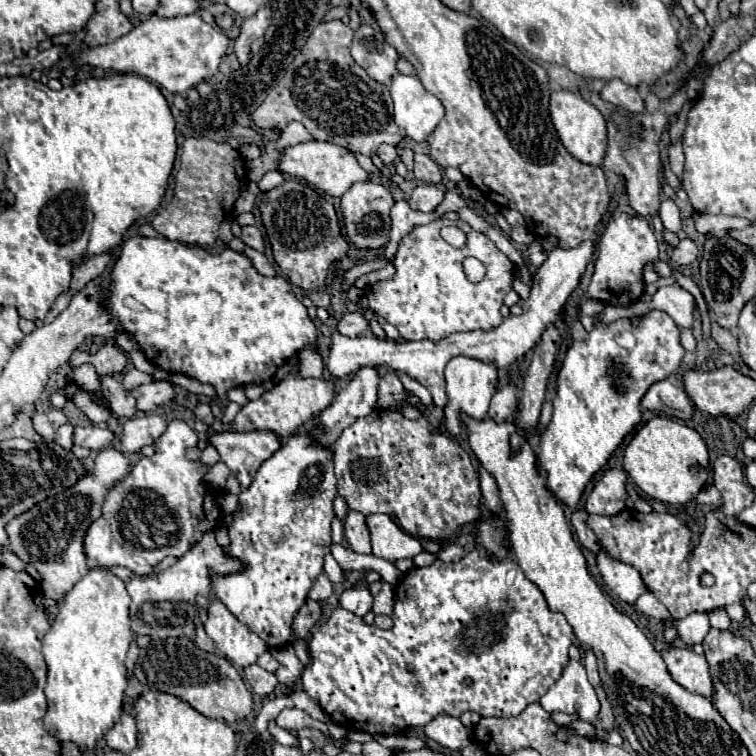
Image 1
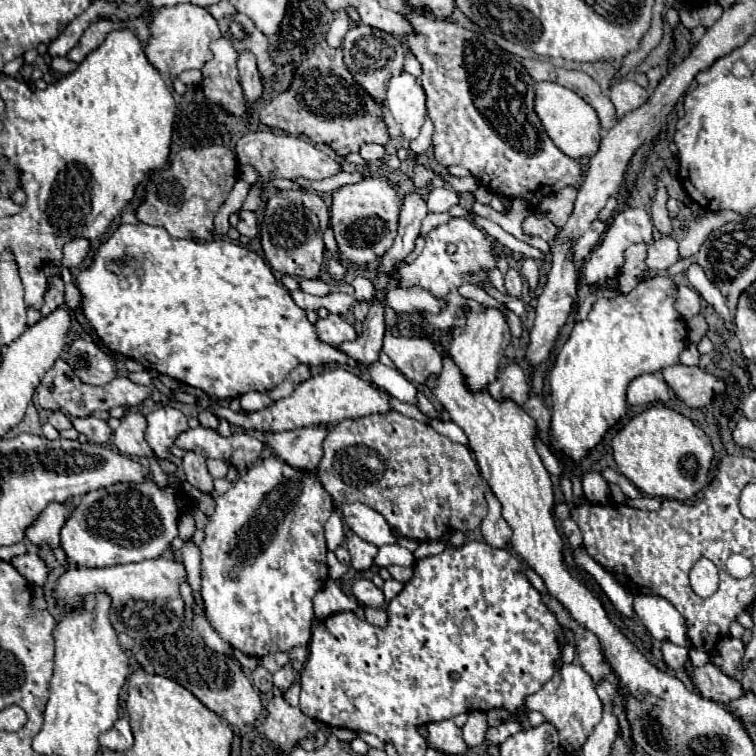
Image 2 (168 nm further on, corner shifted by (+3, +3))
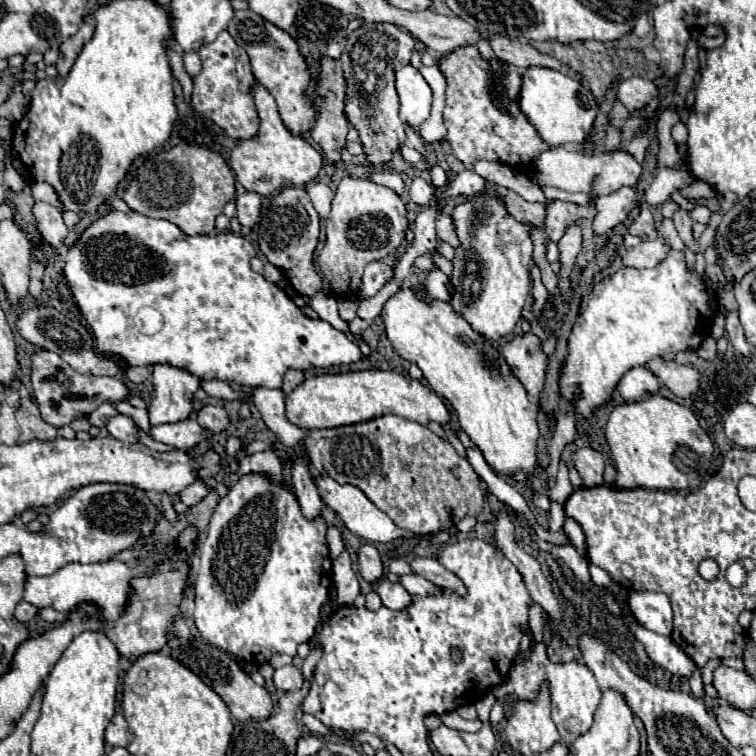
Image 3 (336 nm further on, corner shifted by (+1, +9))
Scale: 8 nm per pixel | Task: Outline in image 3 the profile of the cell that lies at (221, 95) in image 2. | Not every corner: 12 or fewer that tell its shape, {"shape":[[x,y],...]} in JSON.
{"shape":[[228,32],[200,48],[192,106],[234,140],[260,118],[248,54]]}

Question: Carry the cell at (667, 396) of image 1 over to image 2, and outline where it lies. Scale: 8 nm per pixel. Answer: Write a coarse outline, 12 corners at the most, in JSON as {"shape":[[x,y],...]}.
{"shape":[[642,374],[628,386],[630,406],[670,400],[670,388],[656,374]]}

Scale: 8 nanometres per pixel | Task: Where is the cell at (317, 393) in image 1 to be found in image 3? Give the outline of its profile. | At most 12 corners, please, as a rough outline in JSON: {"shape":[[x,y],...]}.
{"shape":[[392,370],[320,374],[286,396],[298,428],[380,414],[448,422],[444,402]]}

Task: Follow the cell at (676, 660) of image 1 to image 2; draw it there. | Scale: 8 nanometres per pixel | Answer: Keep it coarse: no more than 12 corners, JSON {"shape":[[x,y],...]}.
{"shape":[[708,662],[688,666],[698,692],[728,704],[744,696],[742,682]]}

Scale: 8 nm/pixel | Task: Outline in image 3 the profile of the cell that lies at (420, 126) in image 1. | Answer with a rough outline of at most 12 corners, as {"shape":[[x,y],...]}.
{"shape":[[410,64],[396,72],[400,118],[418,128],[432,92]]}

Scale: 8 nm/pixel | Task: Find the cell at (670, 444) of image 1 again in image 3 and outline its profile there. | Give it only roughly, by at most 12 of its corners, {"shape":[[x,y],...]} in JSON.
{"shape":[[664,396],[616,406],[616,486],[696,490],[714,444]]}

